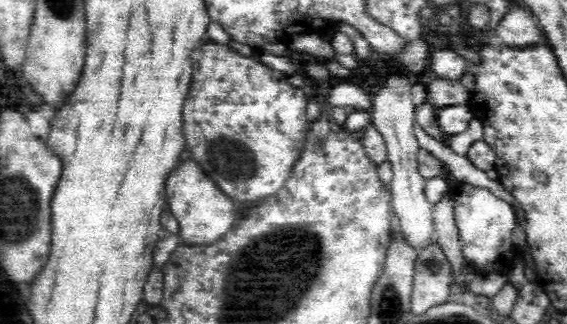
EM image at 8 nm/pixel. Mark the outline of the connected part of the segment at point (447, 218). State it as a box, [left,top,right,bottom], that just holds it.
[430,192,465,289]

